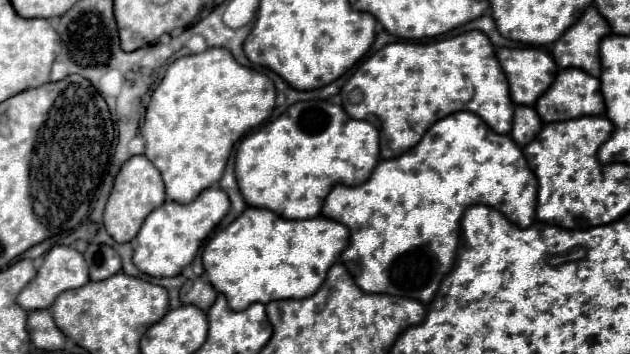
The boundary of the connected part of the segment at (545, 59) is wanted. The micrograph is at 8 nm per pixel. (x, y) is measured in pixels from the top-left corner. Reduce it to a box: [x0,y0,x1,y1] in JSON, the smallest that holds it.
[497,47,557,105]

